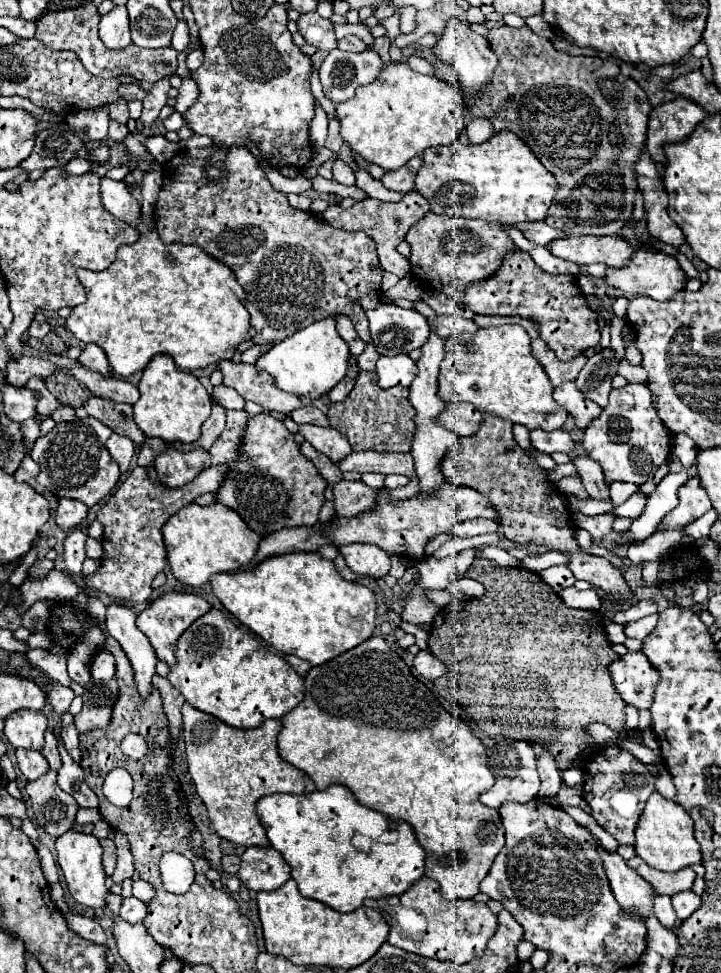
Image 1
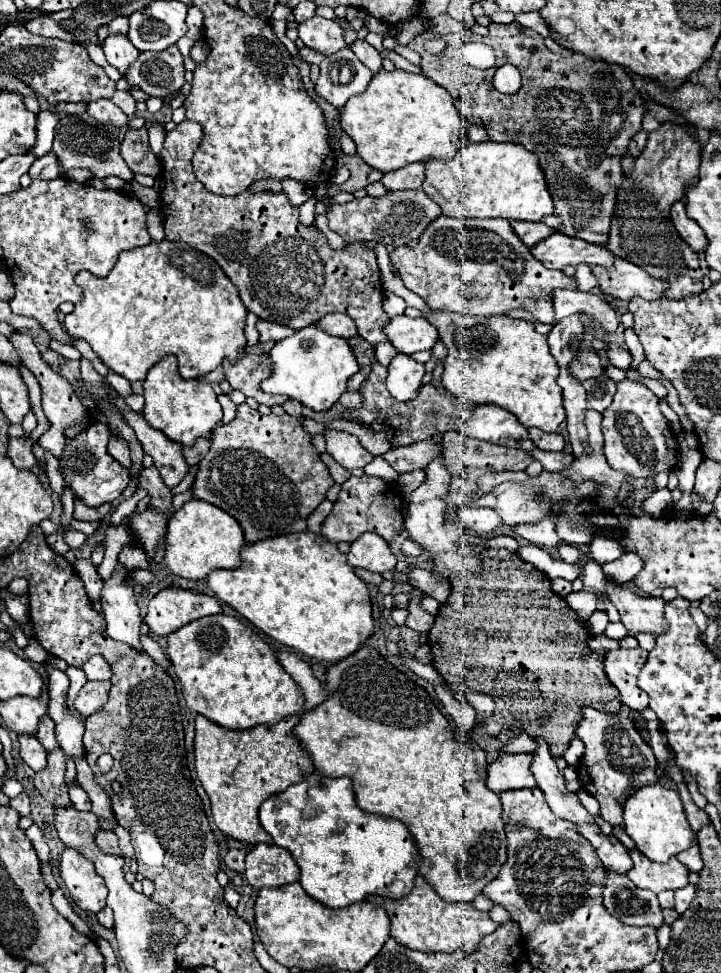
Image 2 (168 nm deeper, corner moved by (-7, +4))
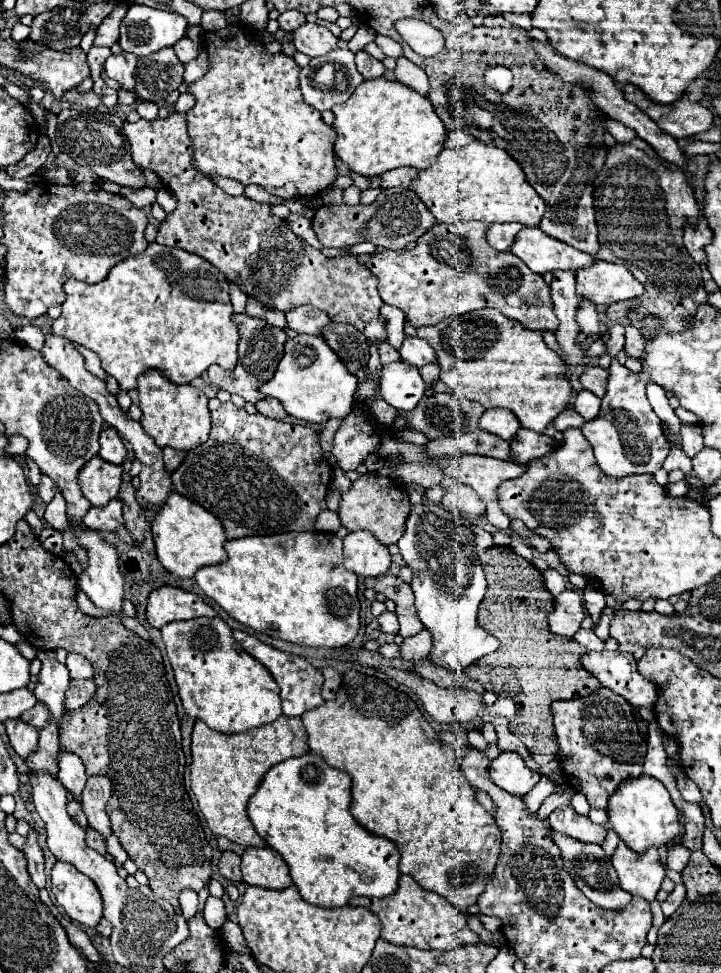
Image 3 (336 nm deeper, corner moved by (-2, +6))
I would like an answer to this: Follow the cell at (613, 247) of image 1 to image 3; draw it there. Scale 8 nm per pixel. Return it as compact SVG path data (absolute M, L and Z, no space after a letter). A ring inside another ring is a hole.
M522 228L518 236L514 238L514 244L510 246L510 254L518 256L532 272L538 272L538 274L554 272L554 270L578 270L578 268L594 264L594 258L590 254L578 252L572 246L546 236L540 228Z

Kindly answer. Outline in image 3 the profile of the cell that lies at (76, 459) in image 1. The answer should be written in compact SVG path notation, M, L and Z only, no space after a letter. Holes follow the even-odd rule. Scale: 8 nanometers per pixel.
M94 456L78 474L82 494L92 502L92 506L106 506L108 500L118 496L122 484L122 466L104 462Z

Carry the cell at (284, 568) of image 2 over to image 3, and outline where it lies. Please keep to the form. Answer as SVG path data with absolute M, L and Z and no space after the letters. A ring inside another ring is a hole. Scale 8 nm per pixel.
M292 532L292 534L272 534L272 536L250 536L250 538L242 538L242 540L226 540L224 544L226 552L228 552L228 560L216 566L204 566L196 572L194 580L200 586L200 590L212 598L214 602L218 602L234 620L238 620L244 626L250 626L256 632L268 634L272 638L280 638L286 642L294 642L294 644L302 644L302 646L324 646L324 648L342 648L346 644L350 644L360 628L360 602L358 602L358 576L350 570L344 568L342 564L342 540L336 534L328 534L328 532Z

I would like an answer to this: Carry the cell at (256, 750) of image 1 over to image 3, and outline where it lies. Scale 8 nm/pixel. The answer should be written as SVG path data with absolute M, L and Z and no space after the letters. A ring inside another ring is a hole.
M280 716L278 720L258 726L254 730L248 730L244 734L222 734L210 730L204 722L194 724L192 732L192 766L190 766L190 776L192 776L192 792L196 794L198 808L204 814L208 828L216 836L226 836L228 840L242 844L242 846L266 846L266 842L256 834L248 814L246 814L246 802L248 798L256 792L262 776L278 762L294 756L302 756L308 752L308 734L300 718L288 718Z

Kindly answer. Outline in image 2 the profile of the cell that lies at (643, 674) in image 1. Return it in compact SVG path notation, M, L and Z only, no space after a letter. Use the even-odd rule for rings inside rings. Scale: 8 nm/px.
M635 648L635 650L609 650L605 654L605 674L611 680L611 684L619 690L621 702L633 710L645 710L649 704L649 698L643 690L637 686L639 670L645 666L647 650Z

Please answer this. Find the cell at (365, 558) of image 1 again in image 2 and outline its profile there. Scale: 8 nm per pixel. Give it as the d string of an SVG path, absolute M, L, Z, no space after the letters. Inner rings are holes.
M373 532L361 534L351 544L347 560L353 568L365 568L365 570L379 572L379 574L393 570L397 564L393 552L389 550L389 544Z

